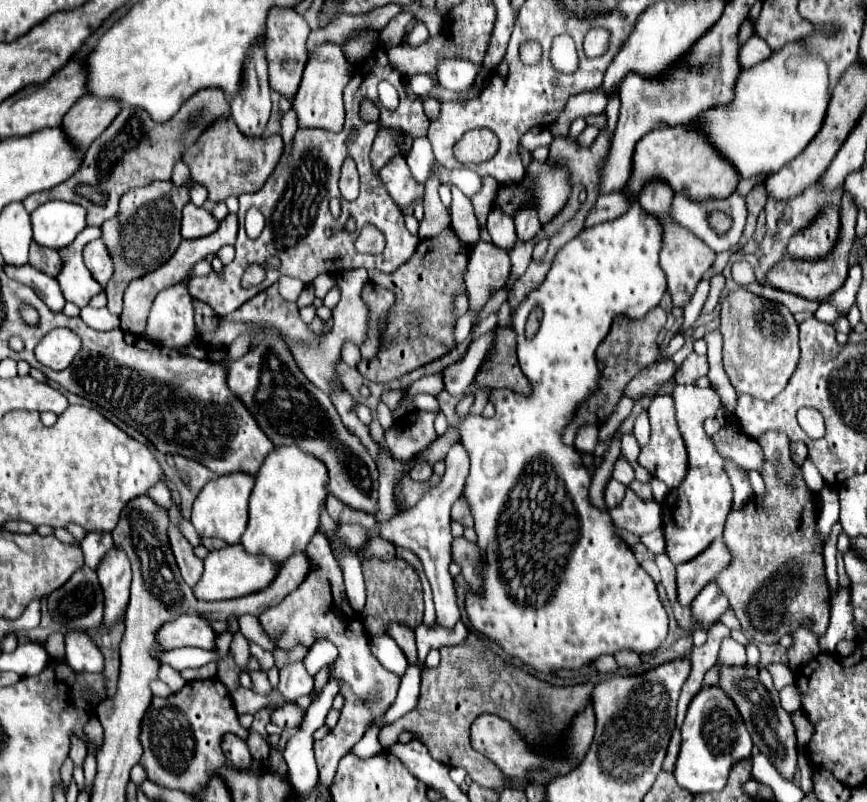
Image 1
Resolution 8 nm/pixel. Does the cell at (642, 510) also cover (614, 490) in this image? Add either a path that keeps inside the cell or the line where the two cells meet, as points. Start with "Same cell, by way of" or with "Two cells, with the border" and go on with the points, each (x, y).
Two cells, with the border (608, 510), (613, 509), (613, 507), (620, 505), (620, 502), (623, 502), (623, 499), (626, 495), (626, 490), (628, 490), (628, 488)

